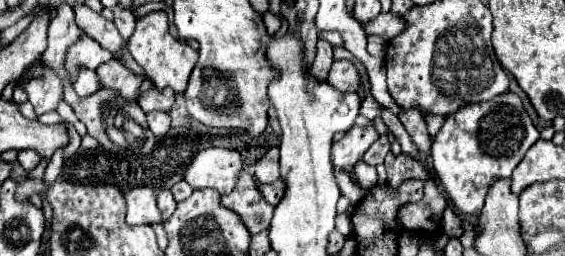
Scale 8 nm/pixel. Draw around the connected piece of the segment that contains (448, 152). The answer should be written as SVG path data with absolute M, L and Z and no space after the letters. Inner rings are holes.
M514 92L494 96L482 104L466 104L454 116L446 116L432 142L434 174L444 186L454 208L462 214L478 214L484 196L496 178L508 178L526 150L540 138L534 122Z

